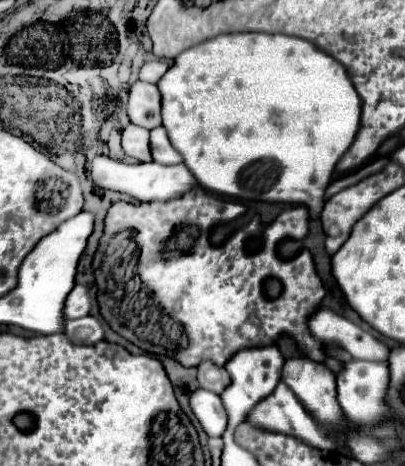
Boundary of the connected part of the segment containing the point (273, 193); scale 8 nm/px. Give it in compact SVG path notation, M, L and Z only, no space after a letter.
M228 33L218 35L214 39L202 41L186 51L182 51L172 67L164 73L158 81L158 89L162 95L162 125L168 131L170 143L182 155L184 165L192 171L198 185L210 193L234 197L234 199L248 199L248 201L268 201L268 203L304 203L308 205L311 219L317 220L324 205L324 191L330 183L332 171L340 155L350 147L354 135L360 125L360 97L350 83L346 69L330 55L320 51L306 39L290 37L290 35L270 35L270 33Z

